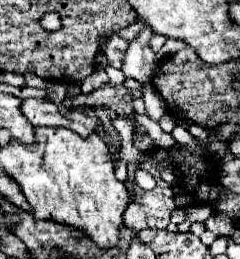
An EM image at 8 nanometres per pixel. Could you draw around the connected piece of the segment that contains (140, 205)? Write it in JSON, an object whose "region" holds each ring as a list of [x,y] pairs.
{"region":[[[164,180],[150,192],[134,186],[134,198],[124,212],[124,226],[134,232],[146,228],[166,228],[174,208],[174,190]]]}

